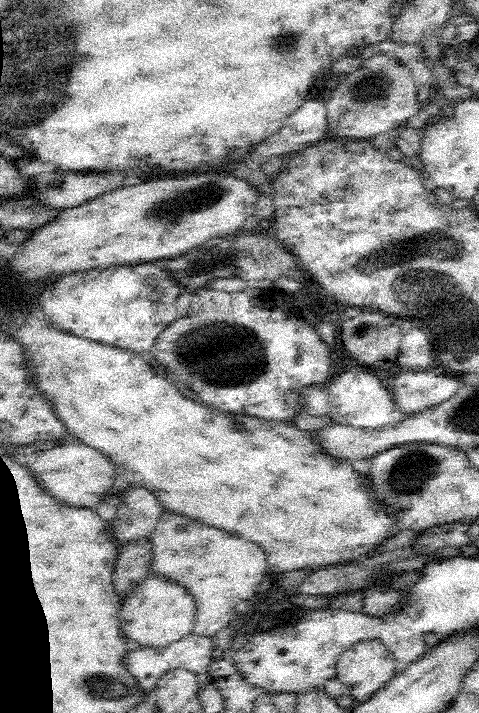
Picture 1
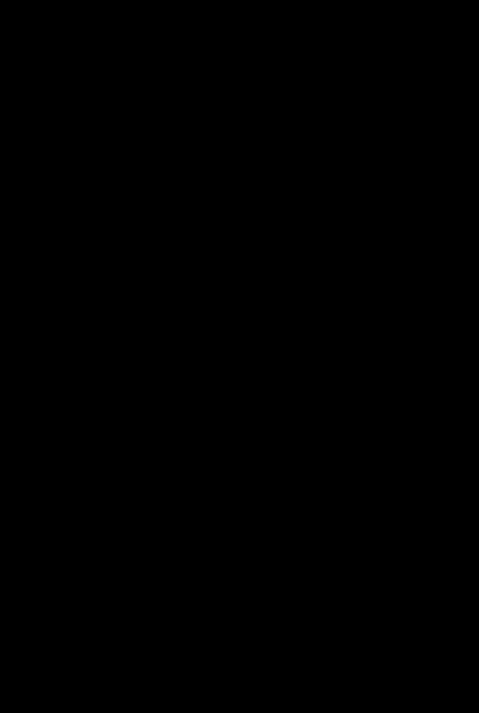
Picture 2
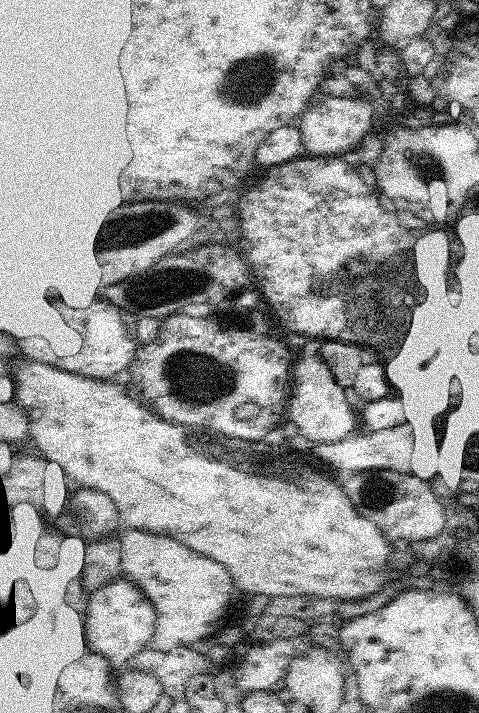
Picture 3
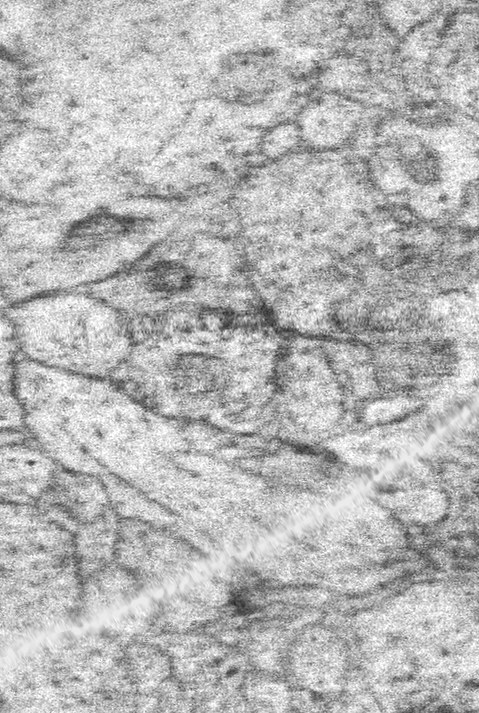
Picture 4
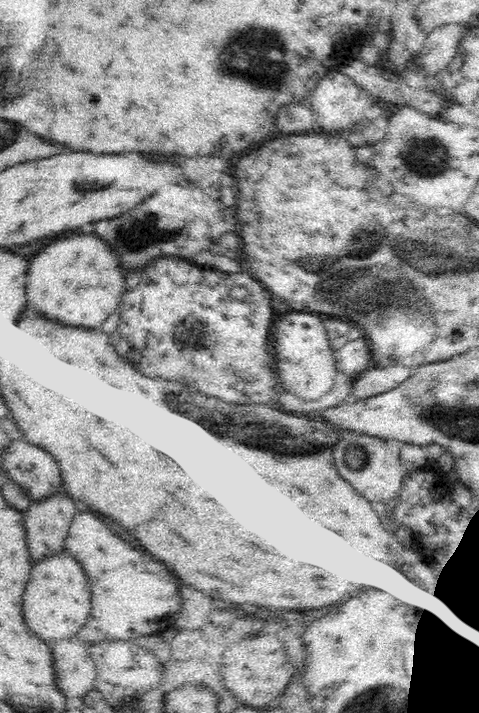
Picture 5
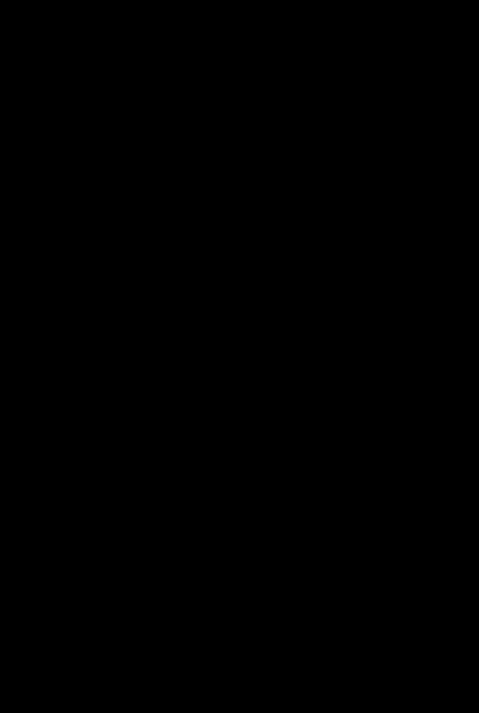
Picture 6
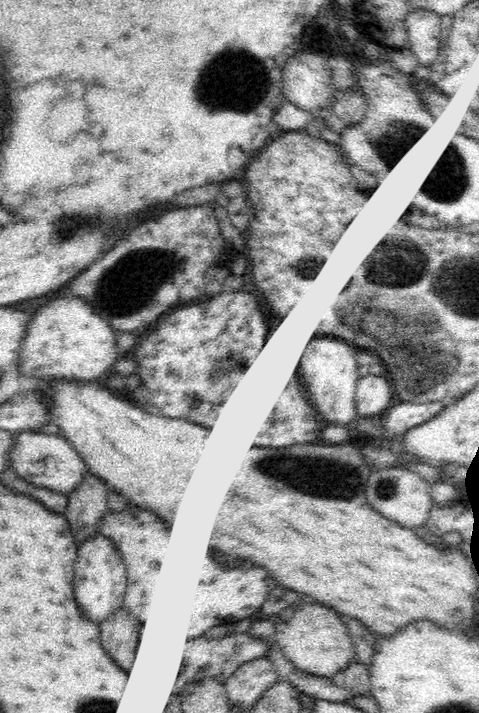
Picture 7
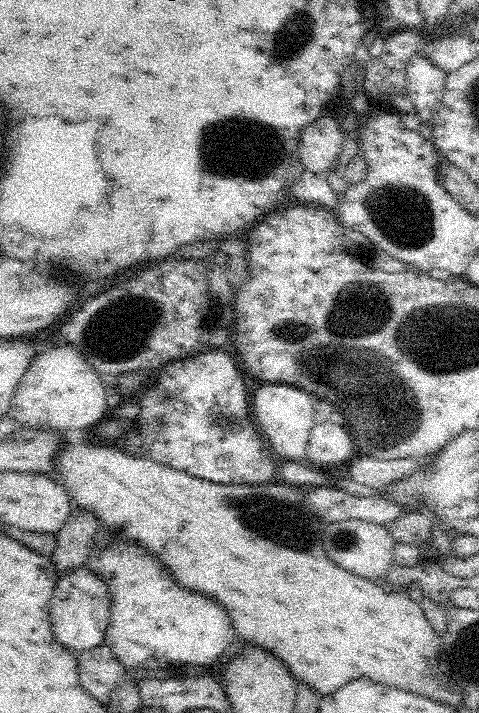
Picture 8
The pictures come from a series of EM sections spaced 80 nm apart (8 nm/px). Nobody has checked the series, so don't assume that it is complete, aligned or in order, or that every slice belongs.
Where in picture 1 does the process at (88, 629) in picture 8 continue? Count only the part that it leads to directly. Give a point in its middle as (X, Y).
(157, 613)

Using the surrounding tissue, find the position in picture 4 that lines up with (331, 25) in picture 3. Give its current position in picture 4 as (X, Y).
(329, 21)

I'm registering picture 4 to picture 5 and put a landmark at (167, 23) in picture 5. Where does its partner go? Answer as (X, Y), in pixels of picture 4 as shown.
(156, 58)

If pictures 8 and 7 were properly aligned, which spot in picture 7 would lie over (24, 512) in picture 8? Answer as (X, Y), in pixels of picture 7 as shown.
(37, 465)

